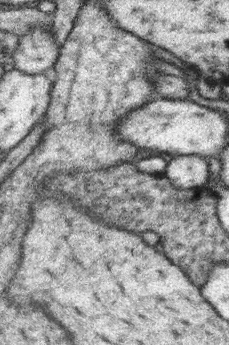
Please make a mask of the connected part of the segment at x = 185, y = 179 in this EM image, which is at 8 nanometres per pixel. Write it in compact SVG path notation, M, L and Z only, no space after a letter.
M198 155L173 156L167 165L164 175L168 177L176 188L188 190L204 186L211 174L208 170L206 157Z

